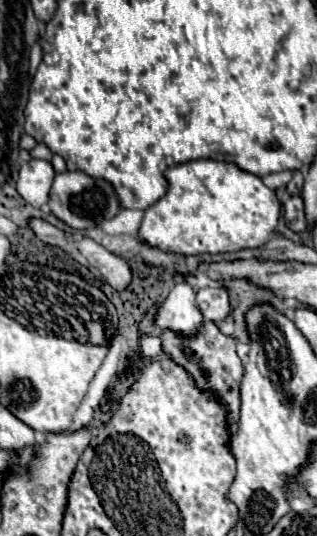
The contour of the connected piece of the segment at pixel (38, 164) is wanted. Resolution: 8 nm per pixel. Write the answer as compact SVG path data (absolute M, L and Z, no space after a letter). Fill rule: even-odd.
M30 159L28 163L20 167L16 191L32 207L42 207L48 201L48 193L50 193L54 175L56 173L48 161Z

